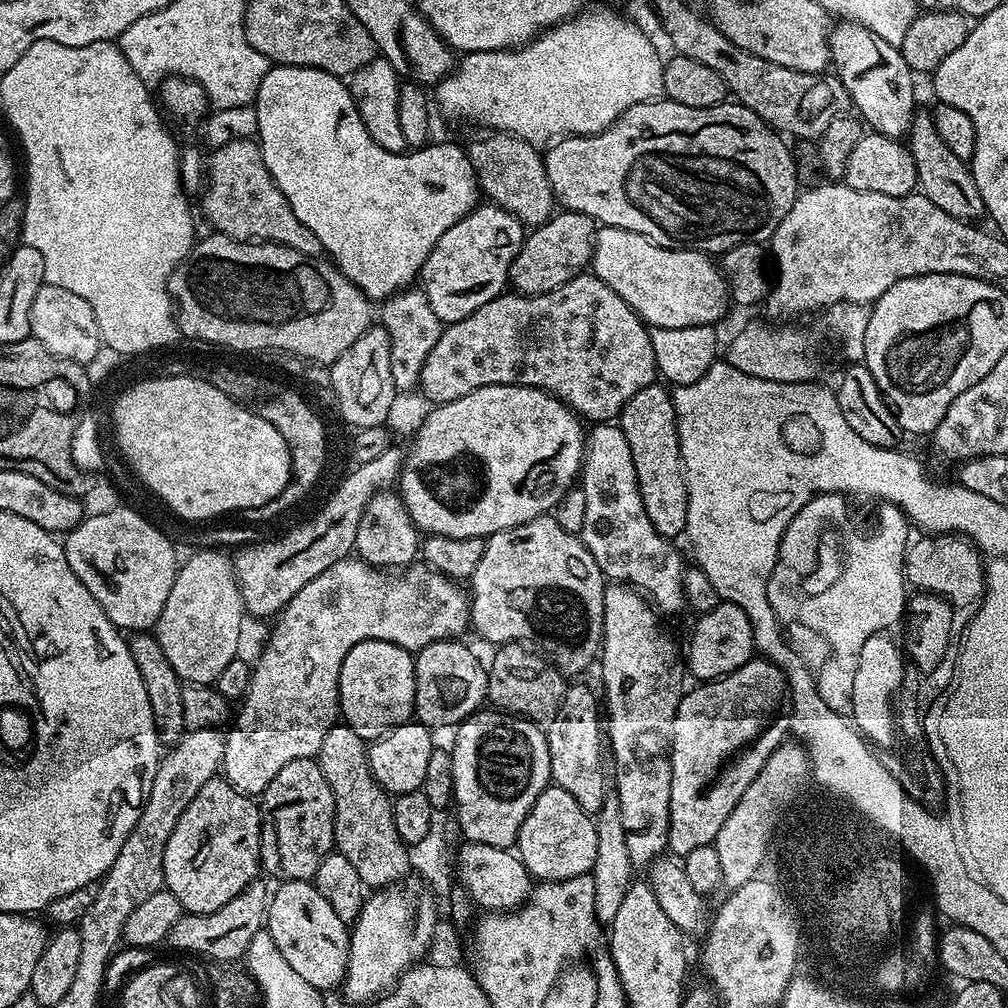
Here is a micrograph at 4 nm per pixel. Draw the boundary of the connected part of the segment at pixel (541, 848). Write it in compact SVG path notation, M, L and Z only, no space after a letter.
M549 786L538 794L526 822L522 822L516 839L520 860L529 876L537 881L570 880L591 873L598 850L595 819L566 790Z

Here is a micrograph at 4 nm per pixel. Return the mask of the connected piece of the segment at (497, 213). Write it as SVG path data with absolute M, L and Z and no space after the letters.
M484 202L467 212L458 222L454 222L454 226L450 226L450 230L446 230L446 234L438 238L434 250L430 250L422 266L418 280L430 302L430 310L438 314L441 325L458 323L505 291L508 271L518 250L524 245L525 235L525 225L520 223L517 216L510 214L505 208L499 208L497 204Z

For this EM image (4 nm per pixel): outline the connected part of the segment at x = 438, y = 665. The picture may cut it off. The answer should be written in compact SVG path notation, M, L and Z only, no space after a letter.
M456 638L439 640L421 648L415 653L414 659L418 697L414 716L427 728L439 730L439 728L451 729L453 726L459 726L487 701L488 670L479 665L478 658L474 658L467 643Z

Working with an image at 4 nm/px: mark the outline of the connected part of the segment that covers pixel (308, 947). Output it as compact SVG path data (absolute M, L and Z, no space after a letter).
M286 880L279 887L277 892L275 889L271 893L266 917L266 929L274 938L279 953L310 986L319 990L339 989L348 969L349 925L344 924L338 914L334 914L330 902L318 894L315 883Z

